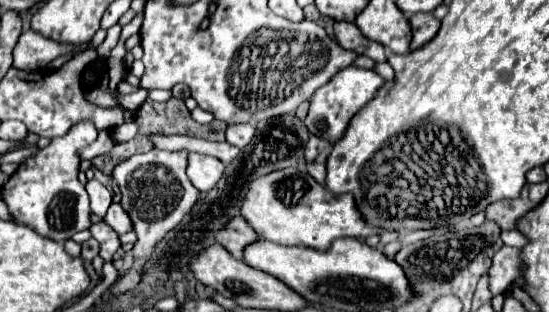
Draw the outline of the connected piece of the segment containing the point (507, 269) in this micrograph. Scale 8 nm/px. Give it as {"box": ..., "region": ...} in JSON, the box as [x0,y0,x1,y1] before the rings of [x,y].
{"box":[488,246,520,294],"region":[[[504,246],[492,258],[492,266],[488,272],[488,288],[492,294],[504,294],[508,284],[512,284],[520,276],[520,250]]]}

